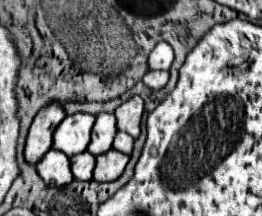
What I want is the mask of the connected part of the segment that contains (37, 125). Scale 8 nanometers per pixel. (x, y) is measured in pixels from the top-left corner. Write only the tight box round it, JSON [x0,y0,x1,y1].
[25,102,65,164]

